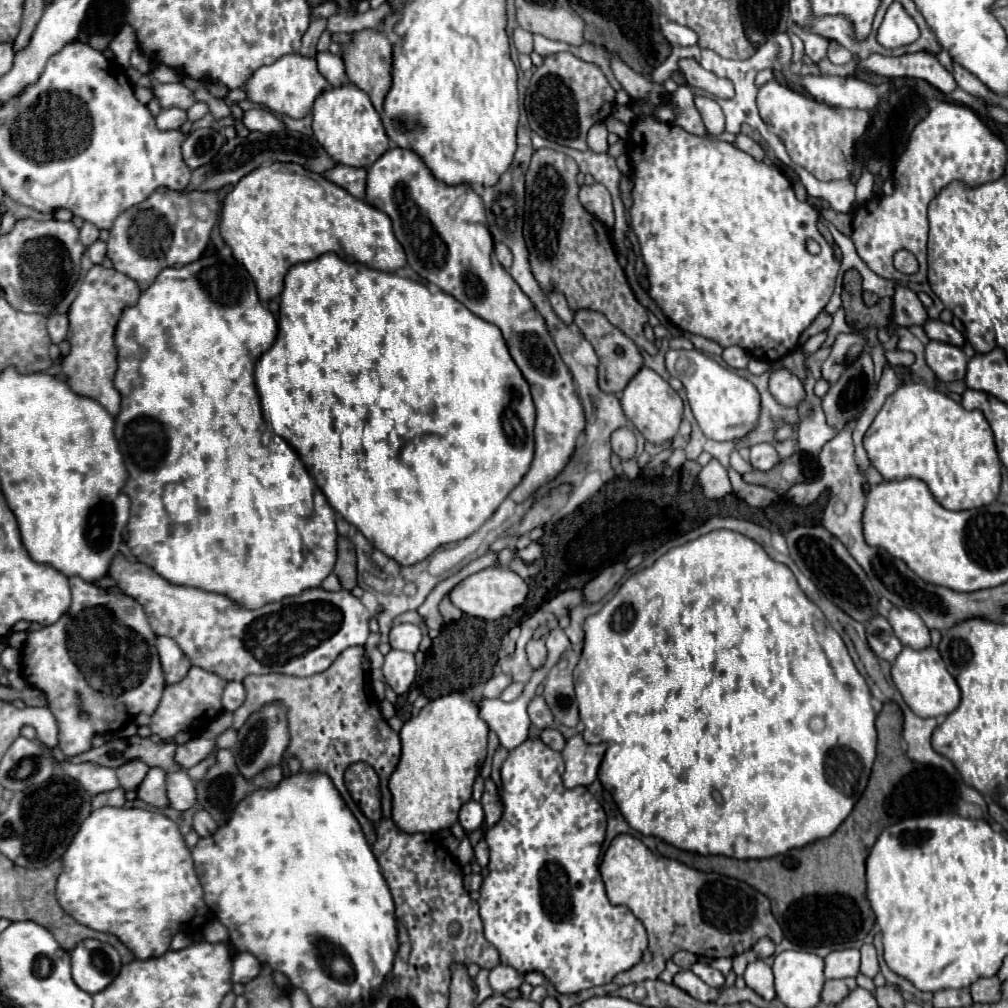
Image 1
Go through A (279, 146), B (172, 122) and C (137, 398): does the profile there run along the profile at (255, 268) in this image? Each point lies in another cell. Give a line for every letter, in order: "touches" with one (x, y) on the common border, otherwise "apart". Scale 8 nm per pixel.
A: touches (278, 161)
B: apart
C: touches (251, 279)

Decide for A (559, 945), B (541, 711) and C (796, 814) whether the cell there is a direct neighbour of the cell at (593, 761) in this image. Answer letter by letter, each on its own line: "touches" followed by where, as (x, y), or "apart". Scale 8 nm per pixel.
A: touches (563, 772)
B: apart
C: touches (595, 744)

